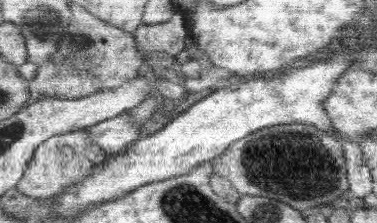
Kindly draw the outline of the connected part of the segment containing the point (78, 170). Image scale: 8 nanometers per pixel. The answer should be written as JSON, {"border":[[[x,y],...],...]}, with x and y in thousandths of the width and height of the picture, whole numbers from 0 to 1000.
{"border":[[[225,570],[218,578],[191,583],[159,605],[135,605],[109,641],[88,686],[88,709],[77,744],[66,758],[61,798],[42,825],[42,848],[66,879],[88,888],[141,883],[172,843],[225,807],[241,762],[260,740],[273,740],[289,717],[289,695],[241,632],[241,605],[231,605]]]}

